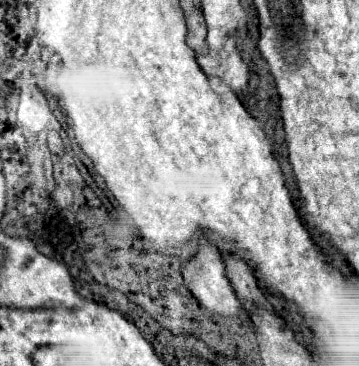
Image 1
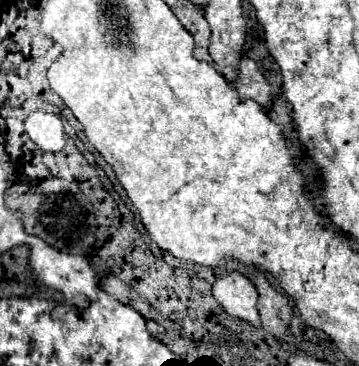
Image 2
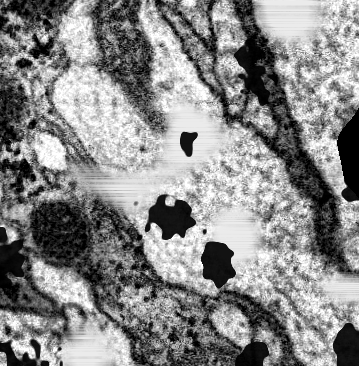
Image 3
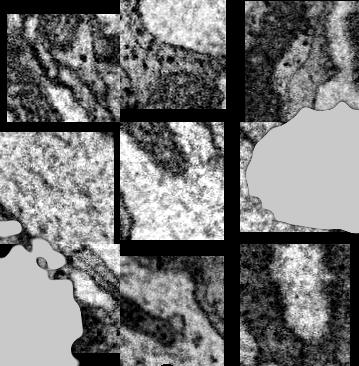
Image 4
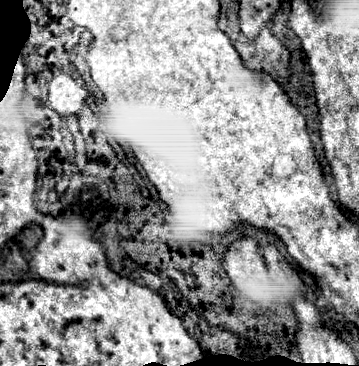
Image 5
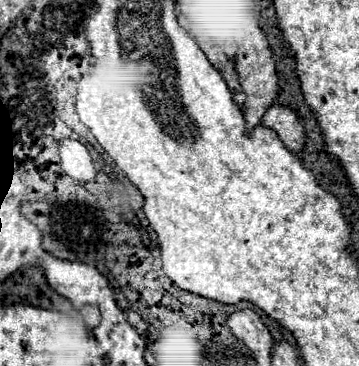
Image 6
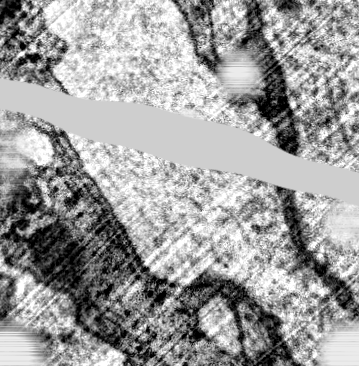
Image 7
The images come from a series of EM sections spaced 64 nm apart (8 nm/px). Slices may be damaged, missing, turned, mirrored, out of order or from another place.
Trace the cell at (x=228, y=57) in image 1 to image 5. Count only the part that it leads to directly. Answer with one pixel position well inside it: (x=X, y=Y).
(x=266, y=54)

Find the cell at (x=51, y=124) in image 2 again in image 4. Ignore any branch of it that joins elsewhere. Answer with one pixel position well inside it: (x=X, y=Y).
(x=85, y=288)

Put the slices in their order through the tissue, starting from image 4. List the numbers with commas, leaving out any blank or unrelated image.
4, 6, 3, 2, 7, 5, 1

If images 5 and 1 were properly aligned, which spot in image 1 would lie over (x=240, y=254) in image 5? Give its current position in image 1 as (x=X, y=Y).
(x=208, y=278)

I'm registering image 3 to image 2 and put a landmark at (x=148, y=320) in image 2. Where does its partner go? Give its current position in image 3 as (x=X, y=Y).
(x=138, y=337)

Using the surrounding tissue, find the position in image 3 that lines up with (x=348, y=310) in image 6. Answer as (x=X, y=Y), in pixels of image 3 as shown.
(x=333, y=305)

